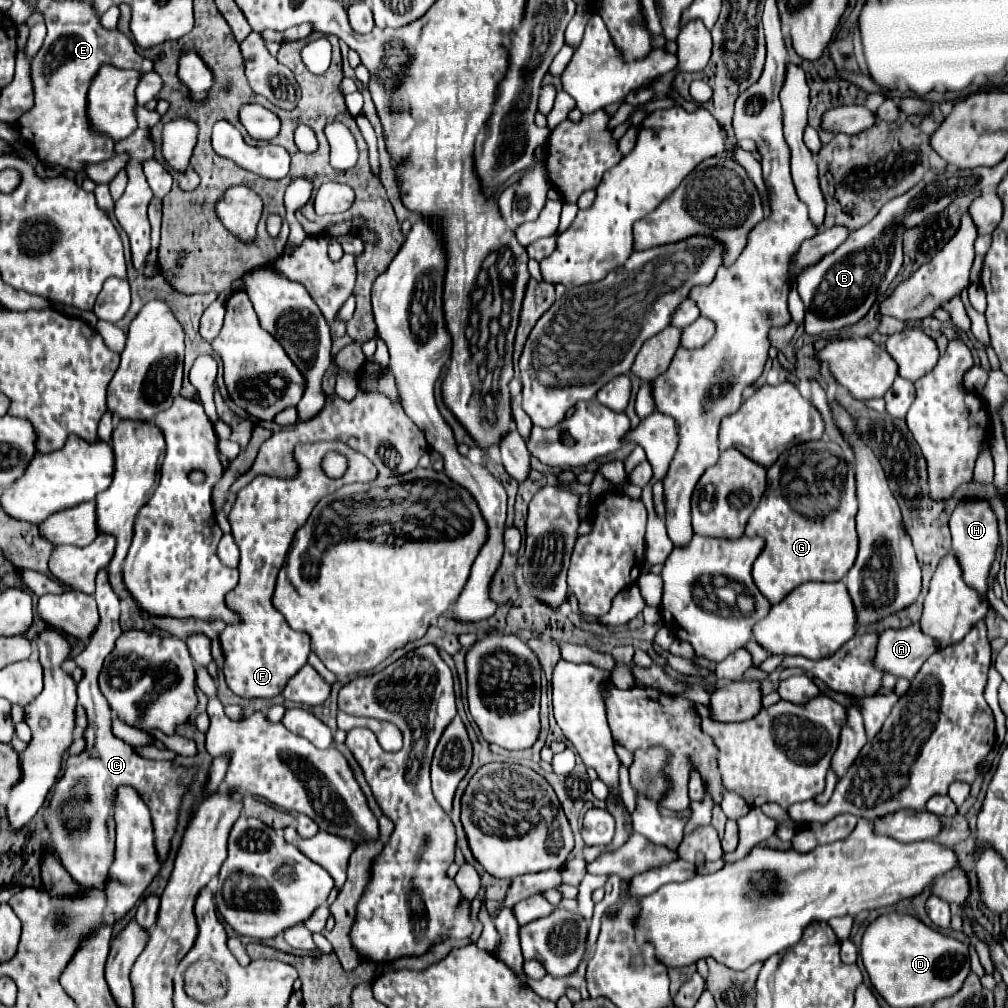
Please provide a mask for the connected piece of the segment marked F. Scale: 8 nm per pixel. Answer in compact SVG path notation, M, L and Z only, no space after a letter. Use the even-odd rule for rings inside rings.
M313 442L313 444L297 444L295 446L295 460L297 460L297 474L293 478L279 478L279 476L267 476L261 474L257 476L247 488L243 488L237 494L235 506L229 514L229 524L231 524L231 532L241 548L241 562L239 562L239 584L227 594L227 604L229 608L233 608L235 612L241 612L241 624L235 626L227 626L221 634L221 646L223 646L223 654L225 654L225 680L229 684L229 688L241 696L241 698L275 698L283 692L283 688L287 686L289 678L293 674L297 674L309 658L309 636L301 634L293 628L289 628L289 624L285 622L283 614L277 612L277 608L271 604L271 596L273 596L273 588L275 588L275 580L279 574L279 568L283 566L283 560L287 556L287 550L291 546L293 534L307 522L311 510L315 508L315 504L335 492L337 488L351 484L351 482L371 482L377 478L377 468L357 450L349 448L345 442ZM327 450L341 450L347 460L349 460L349 468L347 474L339 480L331 480L325 476L323 468L321 468L321 460L327 454Z

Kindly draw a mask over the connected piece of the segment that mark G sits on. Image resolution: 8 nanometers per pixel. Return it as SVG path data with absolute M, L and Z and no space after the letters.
M827 440L805 442L783 452L777 462L767 472L767 492L761 498L761 504L751 514L747 522L747 536L761 536L765 548L753 564L753 580L761 594L779 604L793 588L803 582L823 582L823 580L841 580L857 558L857 496L855 496L855 470L849 460L833 452L833 444Z

